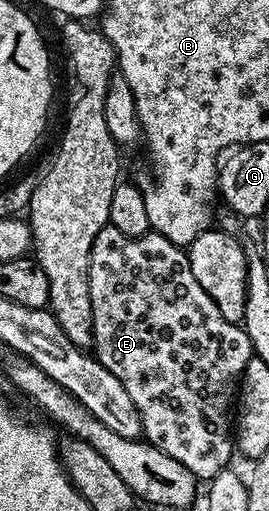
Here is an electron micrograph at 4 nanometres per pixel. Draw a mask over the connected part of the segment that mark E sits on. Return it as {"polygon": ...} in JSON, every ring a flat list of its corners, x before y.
{"polygon":[[107,224,99,235,95,235,95,243,91,247,91,259,89,260,89,286,91,287,91,311,93,312,93,343,92,352,99,363,123,383,123,388,127,390,127,395,131,395,131,400,141,416,141,431,144,440,162,449,171,459,179,459,187,471,191,471,199,479,212,479,219,471,223,471,230,464,229,461,235,457,235,441,231,436,231,402,239,389,239,382,242,373,245,372,247,363,253,358,253,344,246,335,241,325,232,325,223,315,219,315,219,307,211,303,211,295,199,287,199,282,195,279,195,274,191,271,188,252,182,246,171,243,163,235,152,231,143,234,141,237,128,237,119,231,119,227]]}

